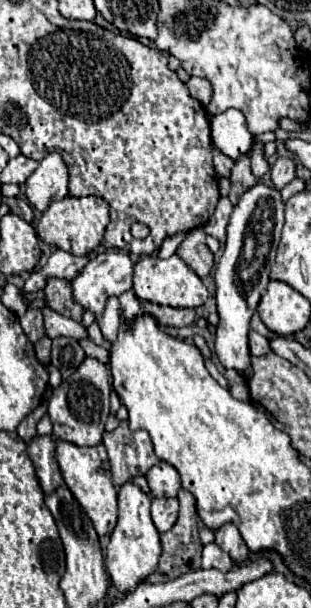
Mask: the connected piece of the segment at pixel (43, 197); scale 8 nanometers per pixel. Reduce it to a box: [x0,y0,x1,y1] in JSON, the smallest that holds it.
[26,152,68,210]

